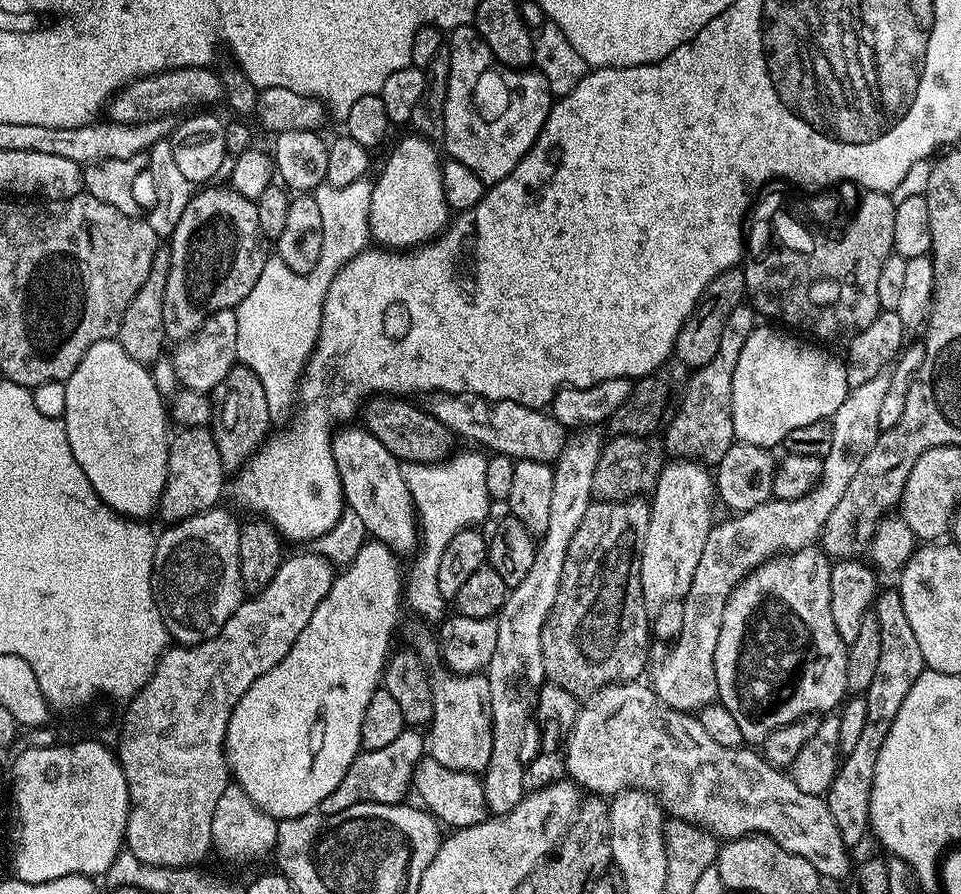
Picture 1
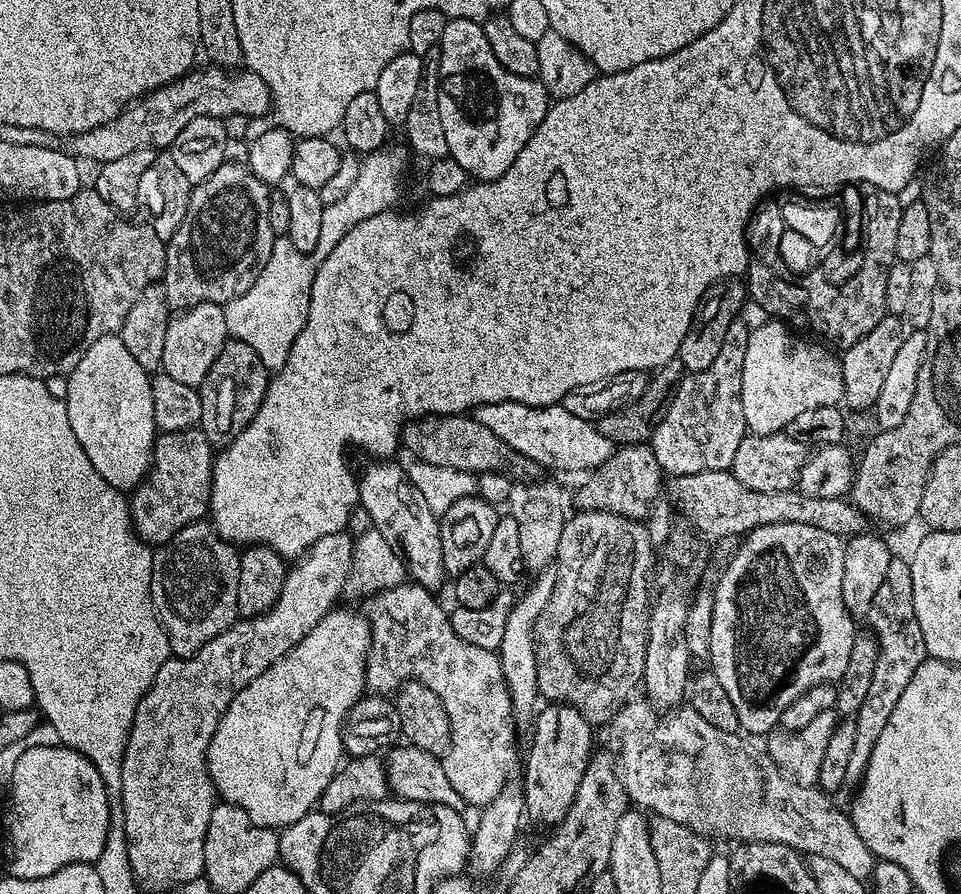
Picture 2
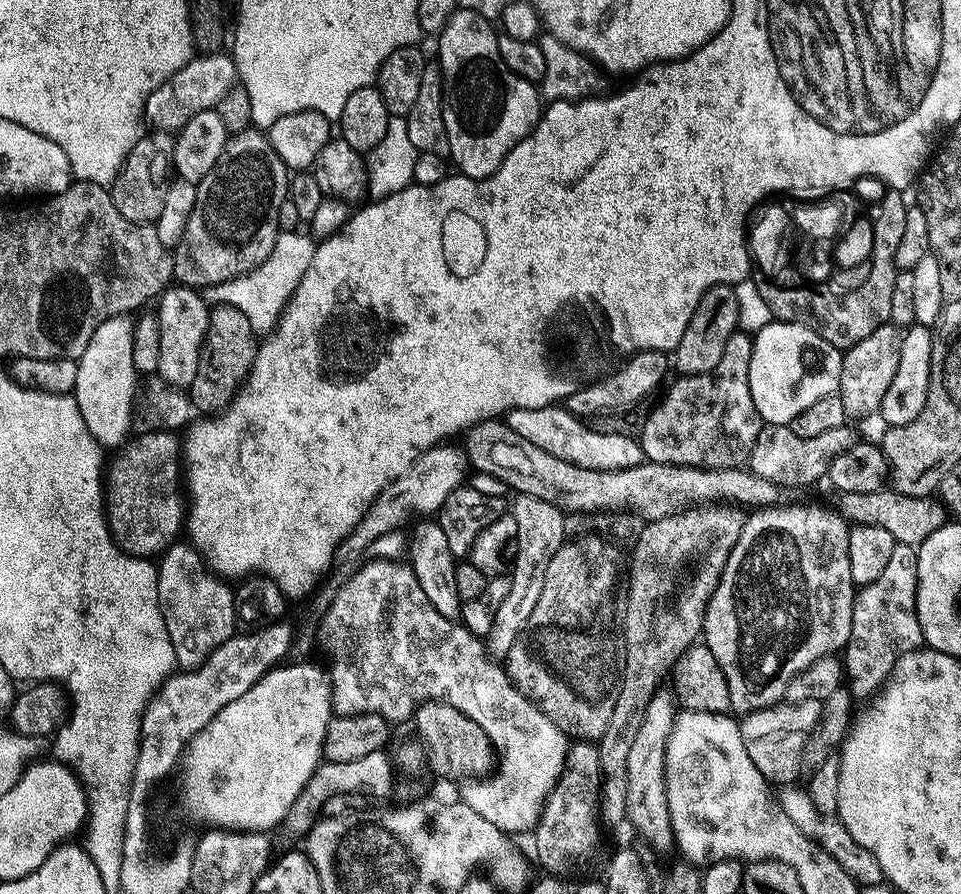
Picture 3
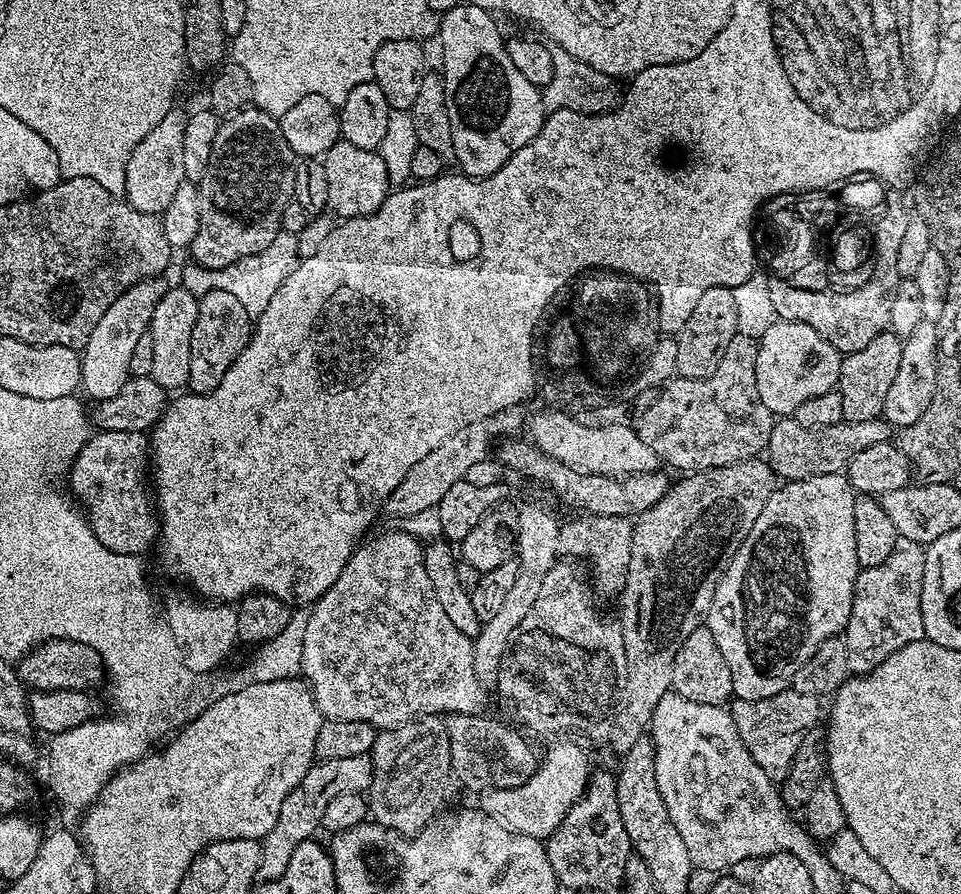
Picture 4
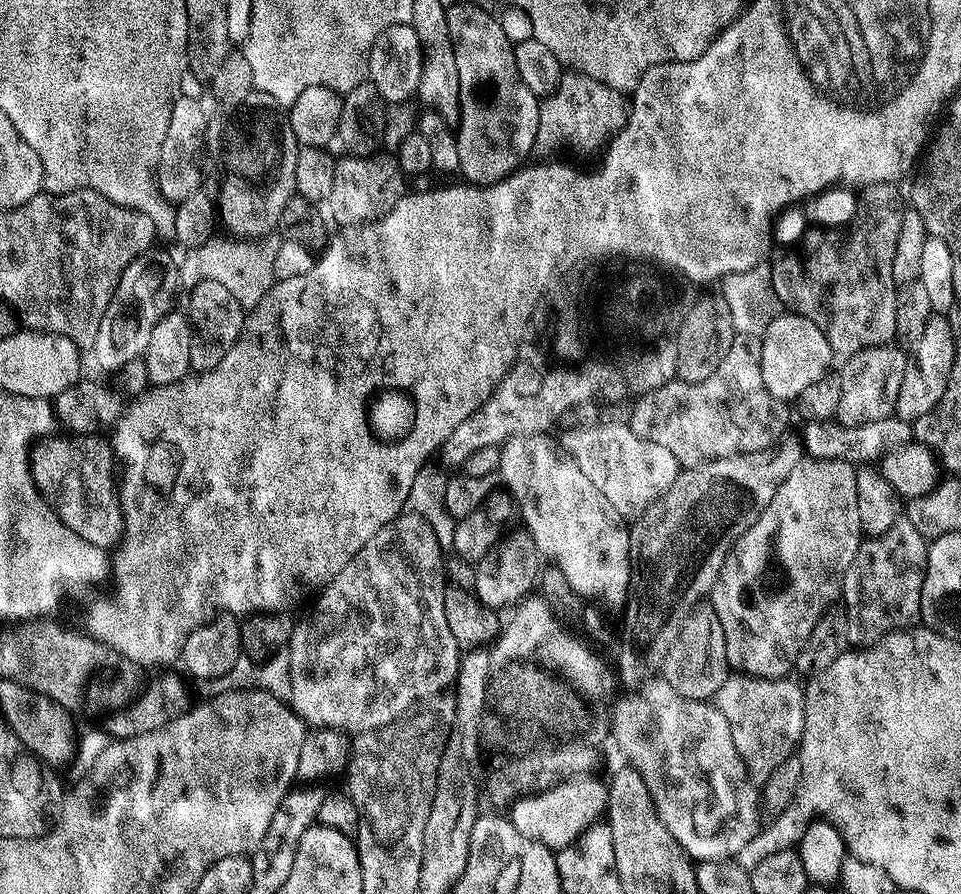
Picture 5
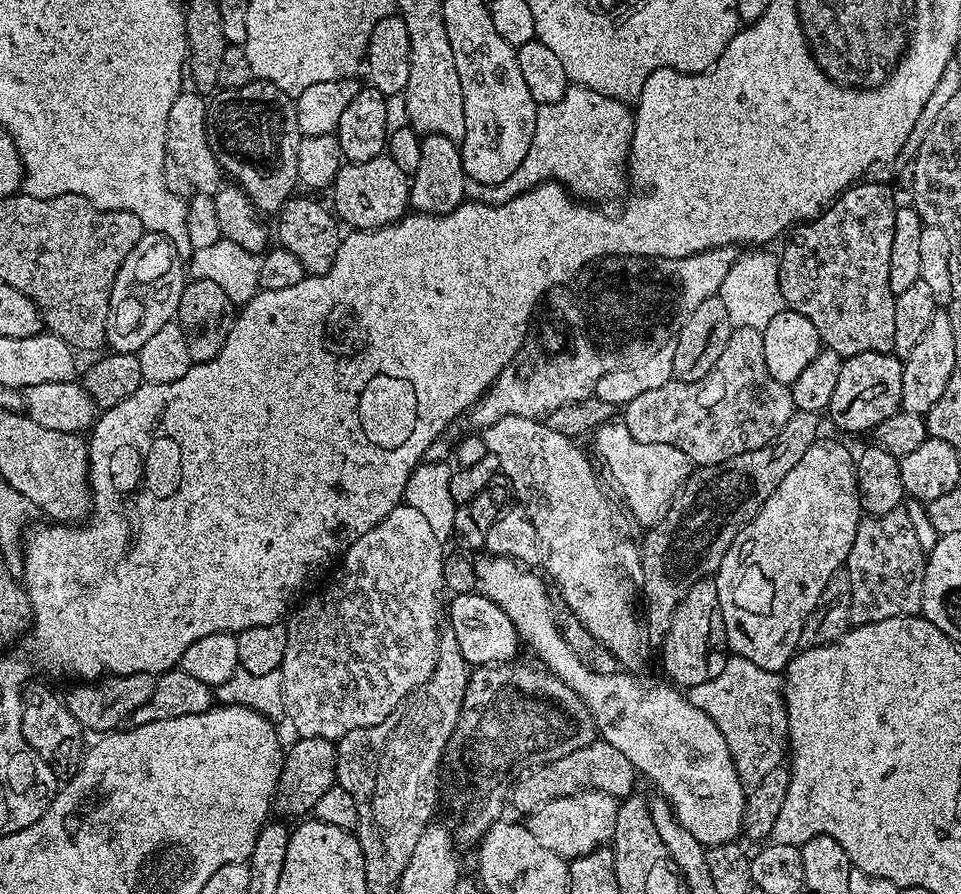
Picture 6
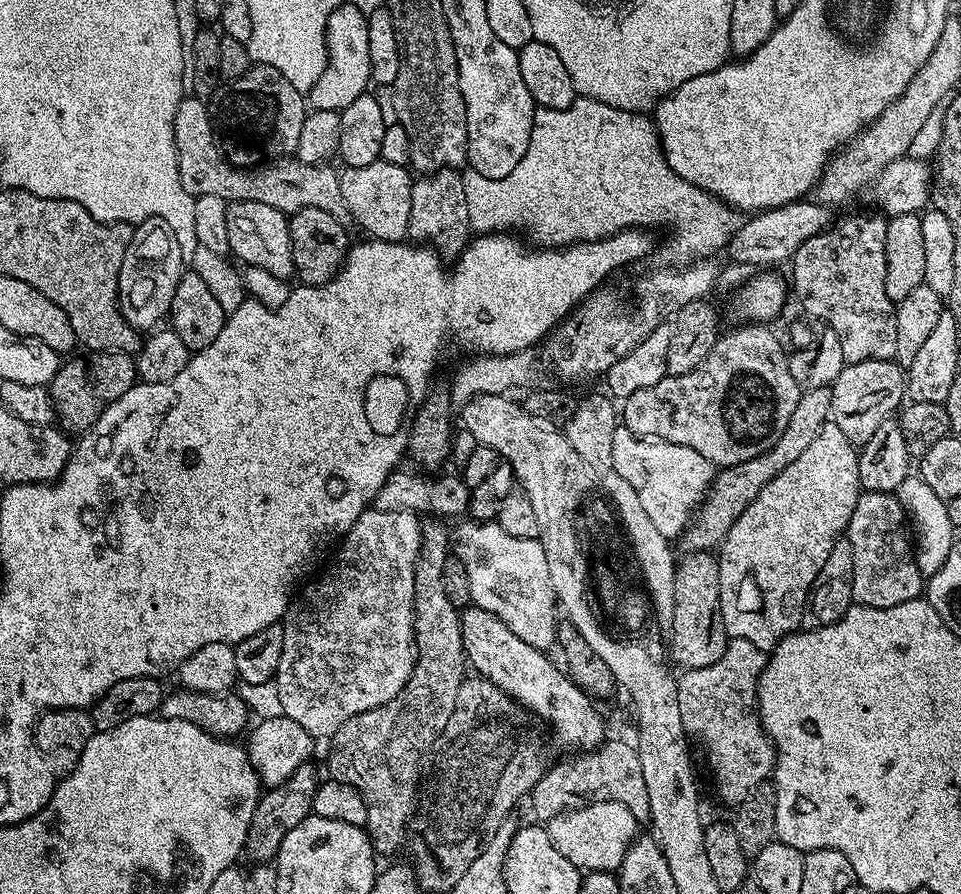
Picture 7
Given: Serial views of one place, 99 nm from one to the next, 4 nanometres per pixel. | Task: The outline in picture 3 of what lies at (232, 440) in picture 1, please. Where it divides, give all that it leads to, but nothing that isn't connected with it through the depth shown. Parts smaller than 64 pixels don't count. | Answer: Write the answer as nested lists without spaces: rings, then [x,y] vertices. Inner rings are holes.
[[[221,305],[209,311],[208,334],[200,351],[198,374],[194,374],[194,382],[190,385],[192,405],[197,413],[219,414],[232,407],[237,393],[252,373],[257,347],[258,333],[238,309]]]

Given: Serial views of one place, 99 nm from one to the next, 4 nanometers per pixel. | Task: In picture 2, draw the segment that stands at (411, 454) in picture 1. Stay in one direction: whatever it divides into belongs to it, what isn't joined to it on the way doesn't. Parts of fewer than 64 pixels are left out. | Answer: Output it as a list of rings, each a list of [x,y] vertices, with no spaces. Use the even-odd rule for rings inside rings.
[[[468,414],[454,416],[426,416],[409,423],[402,433],[402,444],[413,452],[417,461],[434,466],[446,466],[450,470],[466,470],[473,474],[503,473],[516,482],[528,482],[538,472],[538,466],[518,454],[502,438],[494,438],[486,426],[482,426]]]

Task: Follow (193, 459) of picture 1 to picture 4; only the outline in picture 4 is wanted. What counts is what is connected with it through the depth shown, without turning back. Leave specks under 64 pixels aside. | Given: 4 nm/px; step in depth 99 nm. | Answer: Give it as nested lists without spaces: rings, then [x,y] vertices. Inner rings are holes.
[[[100,430],[85,444],[67,473],[66,484],[68,480],[71,495],[82,505],[88,525],[106,550],[143,557],[144,551],[157,543],[160,535],[158,512],[149,493],[148,496],[144,493],[144,468],[146,472],[149,452],[150,440],[144,432]]]

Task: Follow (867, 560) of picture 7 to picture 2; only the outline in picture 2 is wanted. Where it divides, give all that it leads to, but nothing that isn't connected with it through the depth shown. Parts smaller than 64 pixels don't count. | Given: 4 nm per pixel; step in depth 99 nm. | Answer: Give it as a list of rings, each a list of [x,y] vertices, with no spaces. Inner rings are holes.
[[[893,558],[890,562],[890,567],[886,570],[886,578],[882,582],[882,586],[878,586],[878,590],[874,594],[874,602],[870,602],[870,610],[866,617],[867,627],[873,636],[876,637],[878,646],[878,656],[874,662],[874,678],[870,681],[870,690],[866,690],[866,698],[862,701],[862,706],[857,710],[854,717],[856,721],[856,741],[854,742],[854,751],[850,754],[850,763],[846,769],[846,785],[854,786],[854,784],[859,785],[864,779],[864,771],[866,766],[870,762],[870,754],[874,750],[874,742],[878,742],[878,734],[882,734],[882,730],[886,728],[886,722],[890,720],[890,714],[894,712],[894,706],[898,706],[898,698],[902,698],[902,690],[906,690],[907,683],[910,682],[910,678],[914,676],[914,670],[918,670],[918,666],[926,658],[926,653],[924,651],[924,639],[922,638],[922,626],[918,626],[918,618],[914,614],[914,582],[912,581],[912,566],[907,559],[900,560],[900,558]]]

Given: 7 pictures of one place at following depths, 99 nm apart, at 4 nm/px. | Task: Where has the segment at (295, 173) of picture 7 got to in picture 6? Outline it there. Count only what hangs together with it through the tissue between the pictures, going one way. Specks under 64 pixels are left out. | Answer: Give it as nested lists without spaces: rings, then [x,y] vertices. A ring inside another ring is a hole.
[[[184,90],[178,98],[174,98],[174,106],[170,106],[166,130],[164,181],[175,196],[183,197],[184,192],[188,191],[192,194],[212,194],[222,184],[220,162],[208,144],[210,128],[206,123],[206,112],[204,116],[204,104],[206,104],[205,97],[199,92]]]

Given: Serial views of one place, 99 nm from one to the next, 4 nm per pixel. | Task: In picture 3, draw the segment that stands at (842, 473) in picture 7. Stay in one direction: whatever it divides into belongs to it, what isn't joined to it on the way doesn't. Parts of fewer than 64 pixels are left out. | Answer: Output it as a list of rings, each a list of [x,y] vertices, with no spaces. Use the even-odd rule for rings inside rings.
[[[776,506],[753,511],[751,513],[753,516],[748,521],[743,521],[740,534],[736,538],[734,550],[722,570],[722,578],[710,598],[708,609],[704,611],[703,643],[707,644],[708,649],[712,651],[722,674],[726,676],[726,686],[730,686],[730,702],[733,709],[737,713],[740,711],[740,714],[762,711],[764,708],[770,708],[781,703],[786,694],[786,686],[790,686],[790,682],[799,672],[805,672],[811,664],[818,662],[823,656],[839,653],[847,645],[850,638],[854,585],[850,578],[849,521],[836,514],[827,516],[826,513],[818,512],[814,508],[786,509],[784,507]]]

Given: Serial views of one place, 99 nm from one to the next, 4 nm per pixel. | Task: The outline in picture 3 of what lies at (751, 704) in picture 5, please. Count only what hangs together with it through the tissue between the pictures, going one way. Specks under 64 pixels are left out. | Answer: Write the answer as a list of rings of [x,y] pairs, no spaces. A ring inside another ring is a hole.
[[[811,700],[801,704],[781,702],[762,711],[745,715],[739,721],[740,733],[750,754],[750,762],[758,766],[765,780],[796,780],[800,776],[800,764],[805,763],[804,747],[816,725],[820,723],[821,701]]]

